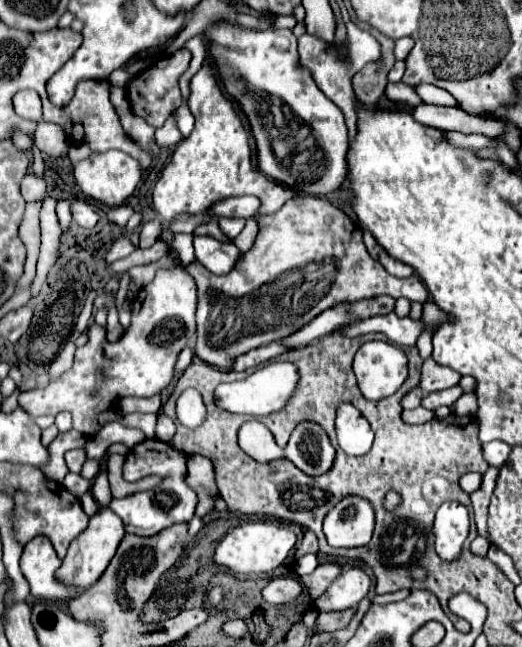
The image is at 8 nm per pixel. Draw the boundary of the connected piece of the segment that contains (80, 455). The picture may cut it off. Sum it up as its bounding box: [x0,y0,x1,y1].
[65,449,85,473]

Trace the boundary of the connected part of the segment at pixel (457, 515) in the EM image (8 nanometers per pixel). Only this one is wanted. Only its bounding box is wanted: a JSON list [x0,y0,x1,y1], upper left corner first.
[433,503,469,559]

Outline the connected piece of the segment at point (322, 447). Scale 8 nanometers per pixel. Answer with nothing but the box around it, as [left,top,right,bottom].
[285,421,335,475]

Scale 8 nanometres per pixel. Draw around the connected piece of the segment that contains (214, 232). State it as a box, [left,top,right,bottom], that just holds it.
[195,221,229,241]

